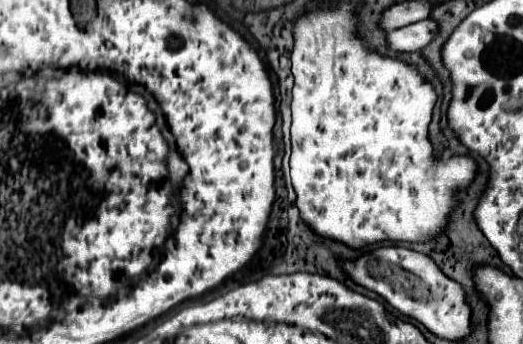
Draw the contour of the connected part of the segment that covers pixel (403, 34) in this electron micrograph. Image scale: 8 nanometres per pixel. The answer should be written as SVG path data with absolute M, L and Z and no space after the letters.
M424 19L412 25L400 27L396 31L390 31L386 35L386 43L390 49L398 53L416 53L422 47L426 47L430 39L434 39L436 31L438 31L438 23L432 19Z

